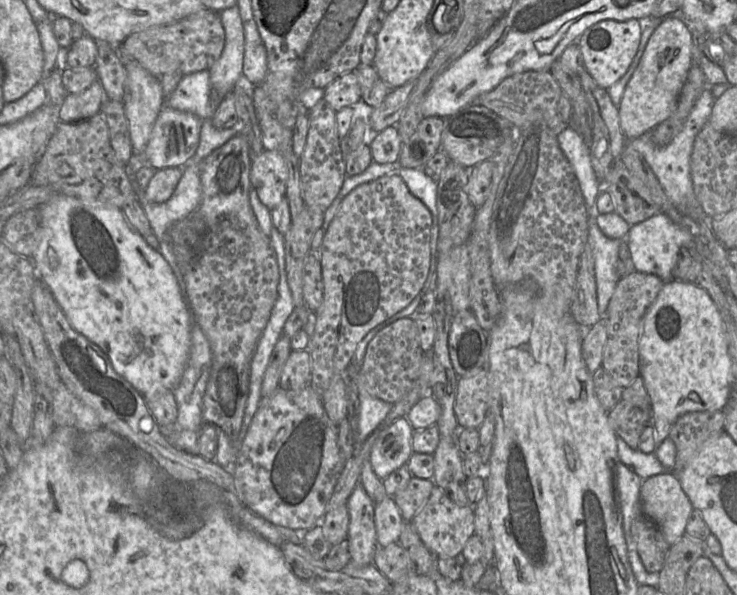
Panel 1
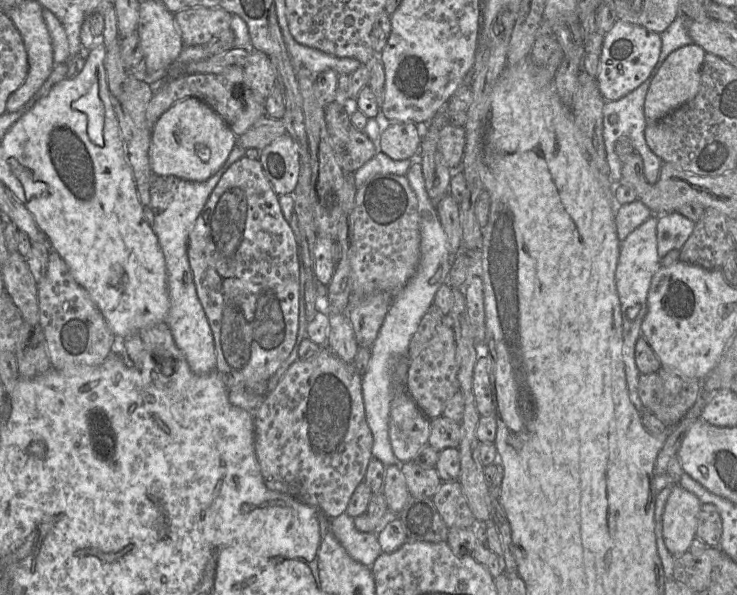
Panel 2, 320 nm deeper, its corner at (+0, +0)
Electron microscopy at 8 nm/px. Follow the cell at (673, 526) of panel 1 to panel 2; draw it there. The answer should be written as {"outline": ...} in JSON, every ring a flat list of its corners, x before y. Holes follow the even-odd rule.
{"outline":[[672,485,662,515,662,535,666,548,674,556,686,552,695,538,701,502,696,495]]}

